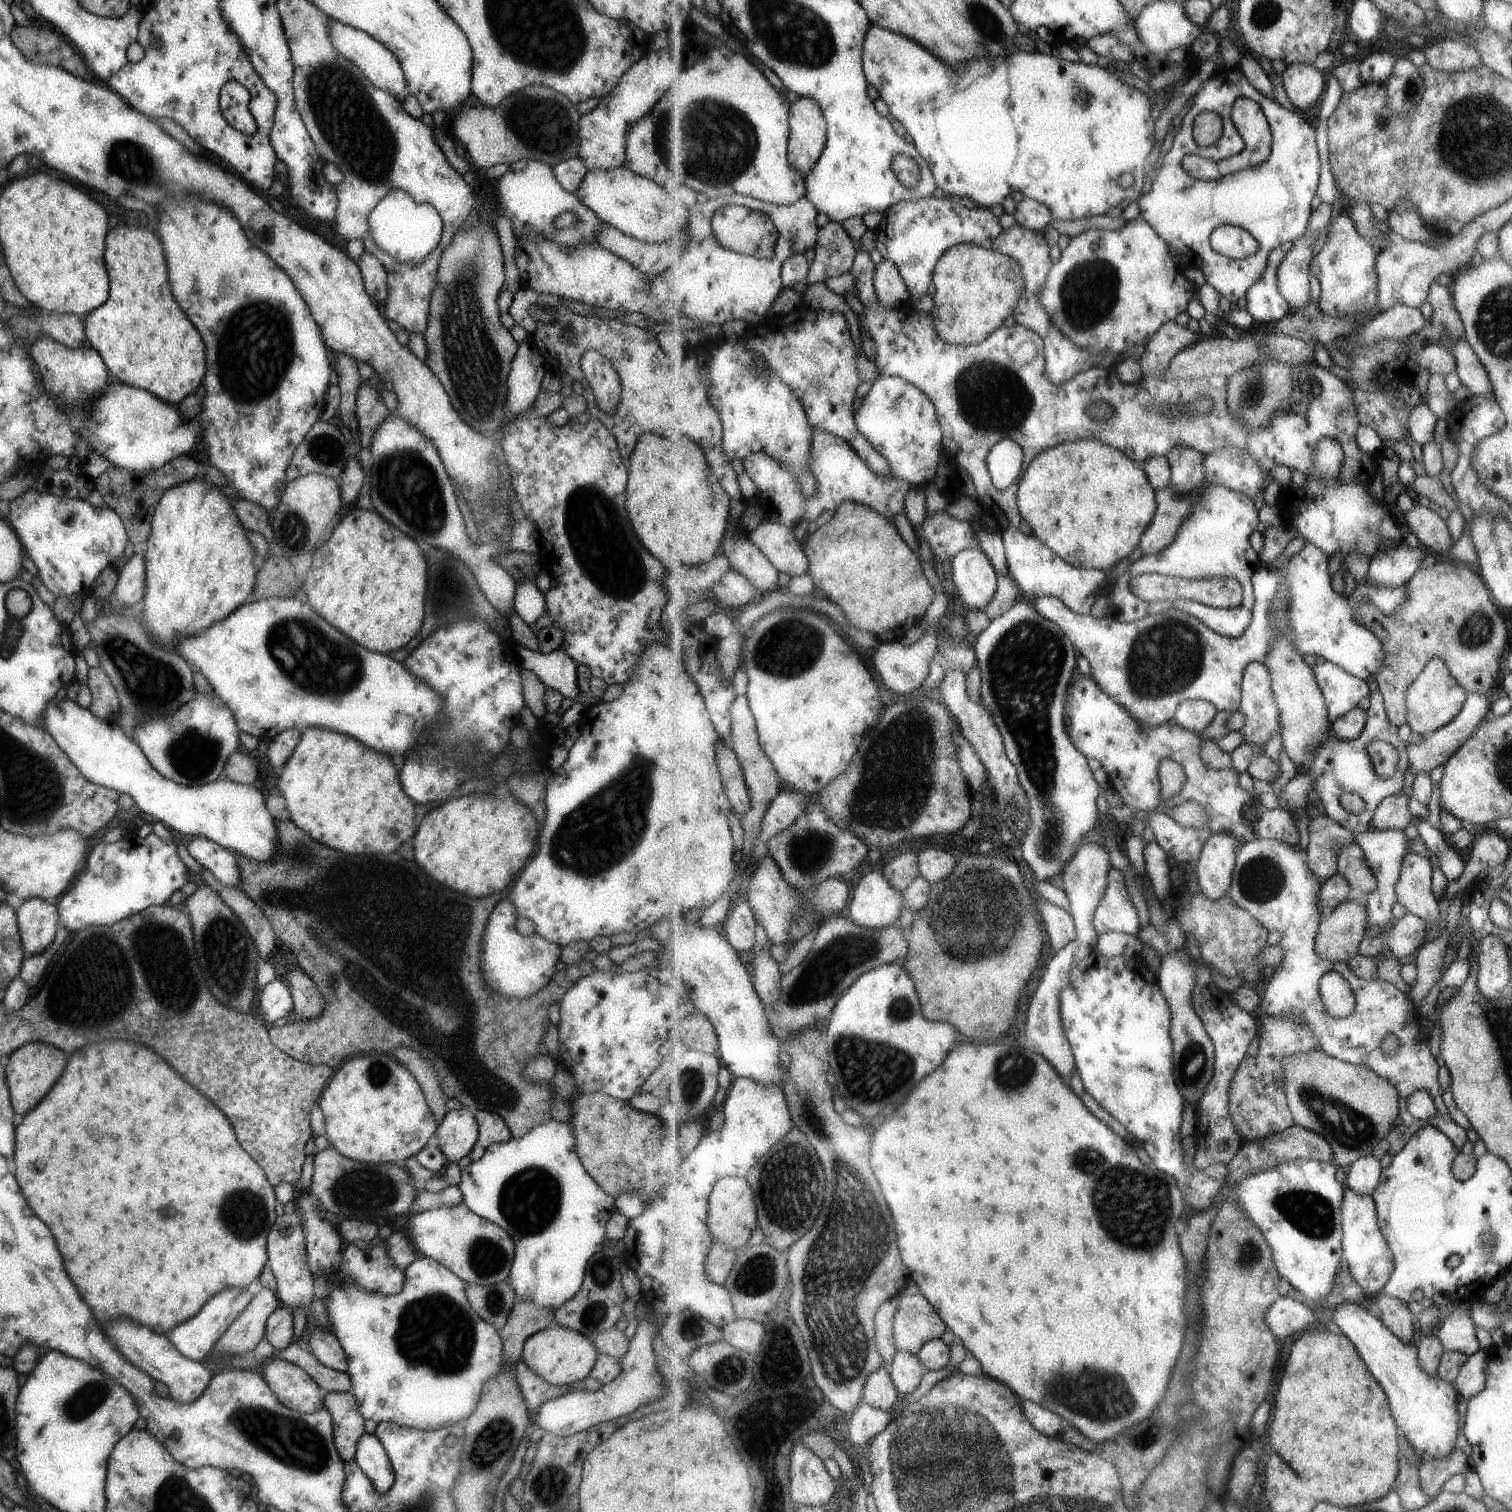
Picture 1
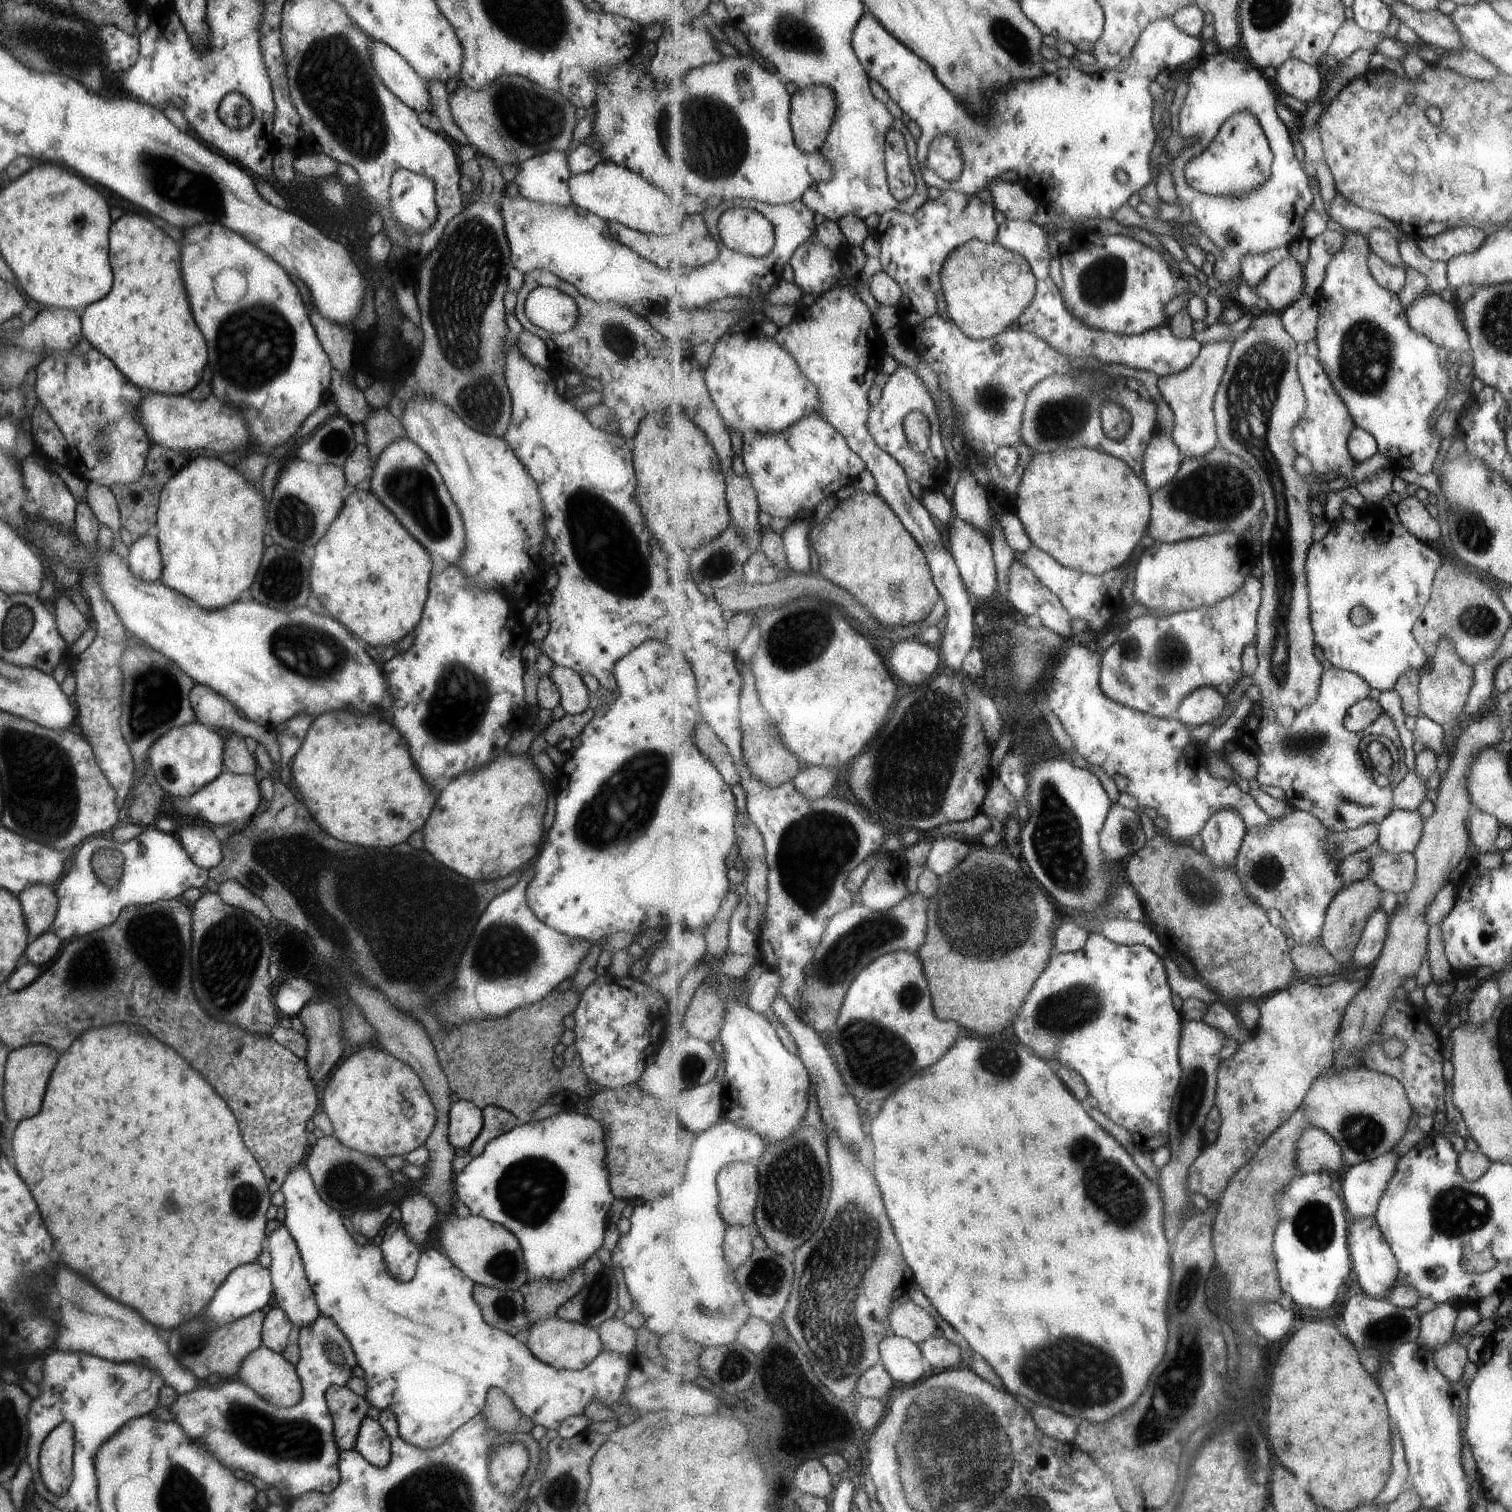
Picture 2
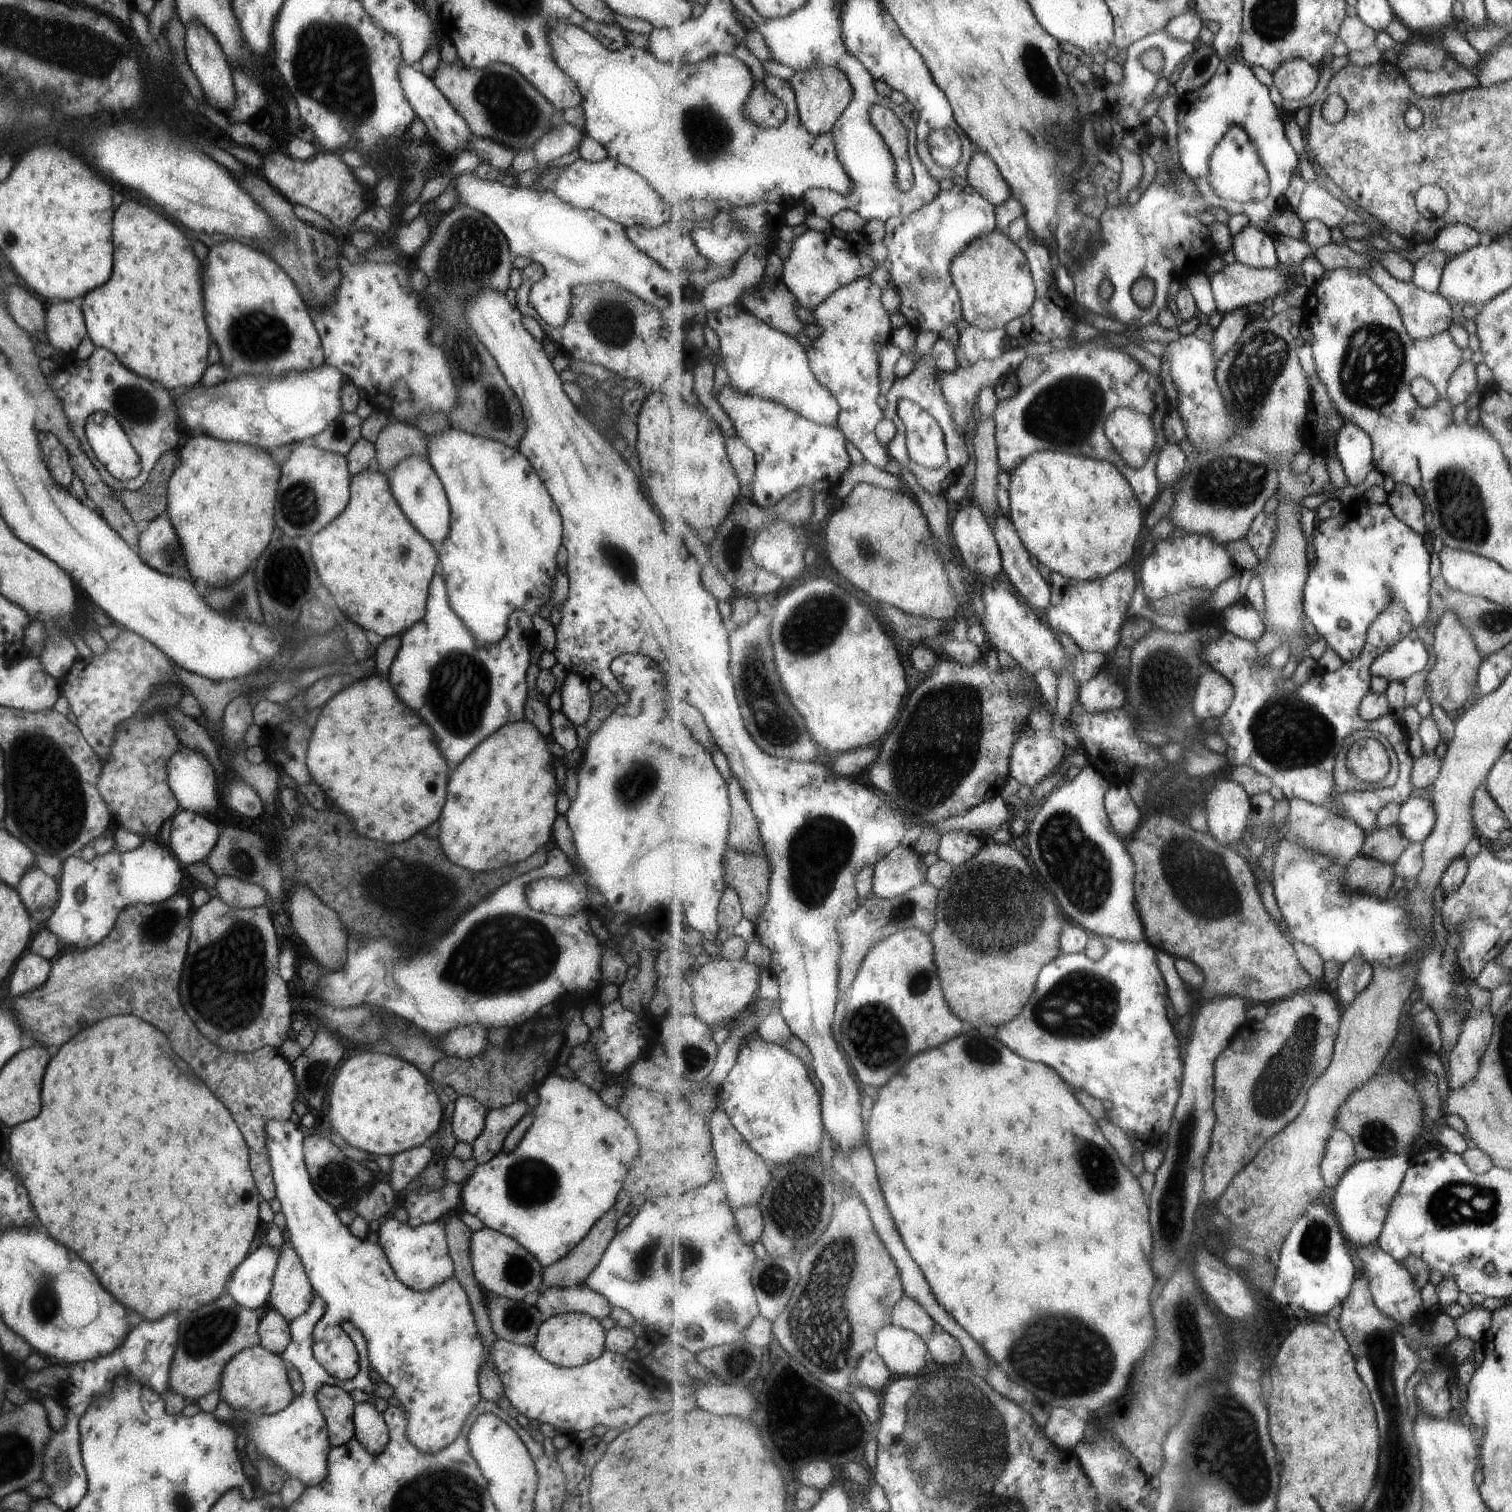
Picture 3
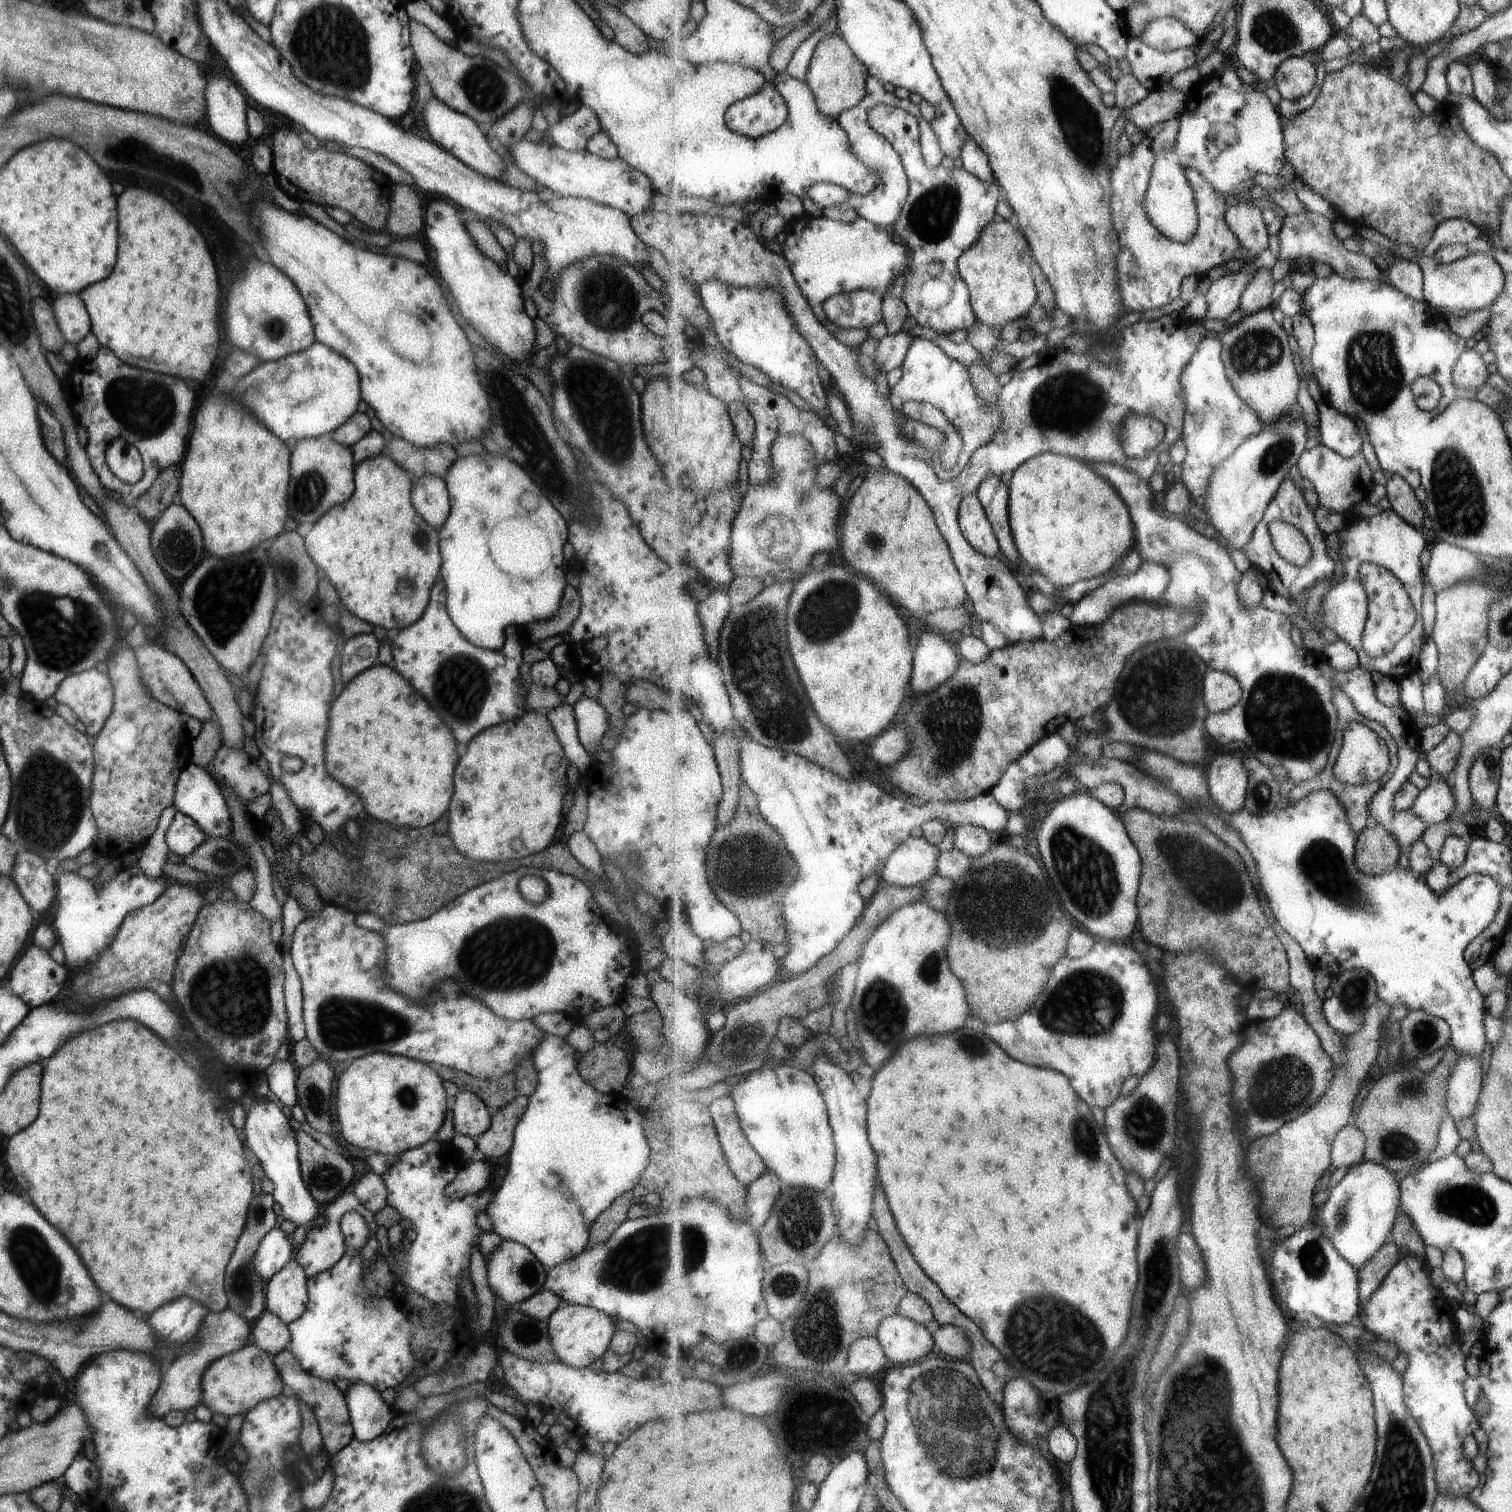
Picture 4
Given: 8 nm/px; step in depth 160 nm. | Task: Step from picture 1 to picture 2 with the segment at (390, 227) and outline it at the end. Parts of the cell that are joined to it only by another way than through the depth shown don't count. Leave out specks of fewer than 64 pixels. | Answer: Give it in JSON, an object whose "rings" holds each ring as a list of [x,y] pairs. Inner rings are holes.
{"rings":[[[397,169],[389,181],[389,206],[393,218],[403,227],[424,232],[437,216],[433,189],[429,177]]]}

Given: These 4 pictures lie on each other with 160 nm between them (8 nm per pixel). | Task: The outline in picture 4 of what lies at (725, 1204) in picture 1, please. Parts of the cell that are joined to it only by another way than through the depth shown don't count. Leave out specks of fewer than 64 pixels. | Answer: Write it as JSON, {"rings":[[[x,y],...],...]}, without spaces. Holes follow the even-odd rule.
{"rings":[[[725,1095],[709,1101],[709,1105],[725,1156],[729,1156],[730,1169],[737,1180],[749,1186],[768,1171],[768,1165],[748,1141],[734,1098]]]}

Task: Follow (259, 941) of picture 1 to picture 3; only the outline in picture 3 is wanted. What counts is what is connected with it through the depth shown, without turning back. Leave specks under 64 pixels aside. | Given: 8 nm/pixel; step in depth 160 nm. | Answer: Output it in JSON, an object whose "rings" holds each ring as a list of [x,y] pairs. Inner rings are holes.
{"rings":[[[221,875],[214,883],[218,897],[229,906],[238,909],[253,908],[263,905],[266,892],[258,885]]]}

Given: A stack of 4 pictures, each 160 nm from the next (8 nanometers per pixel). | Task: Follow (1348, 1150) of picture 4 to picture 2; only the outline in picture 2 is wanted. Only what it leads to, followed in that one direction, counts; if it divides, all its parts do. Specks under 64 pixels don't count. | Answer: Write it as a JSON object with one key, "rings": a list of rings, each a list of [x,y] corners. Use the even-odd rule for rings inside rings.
{"rings":[[[1309,1127],[1298,1143],[1298,1167],[1304,1174],[1340,1176],[1348,1170],[1339,1141],[1319,1127]]]}

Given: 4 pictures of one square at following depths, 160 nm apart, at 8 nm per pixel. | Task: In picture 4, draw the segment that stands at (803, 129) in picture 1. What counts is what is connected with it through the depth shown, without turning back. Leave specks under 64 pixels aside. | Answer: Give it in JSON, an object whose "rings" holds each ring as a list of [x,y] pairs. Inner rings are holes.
{"rings":[[[837,26],[835,31],[825,35],[816,44],[805,82],[813,91],[818,109],[824,115],[837,119],[842,112],[859,106],[867,96],[870,74],[862,60],[852,48],[849,48],[848,42]]]}

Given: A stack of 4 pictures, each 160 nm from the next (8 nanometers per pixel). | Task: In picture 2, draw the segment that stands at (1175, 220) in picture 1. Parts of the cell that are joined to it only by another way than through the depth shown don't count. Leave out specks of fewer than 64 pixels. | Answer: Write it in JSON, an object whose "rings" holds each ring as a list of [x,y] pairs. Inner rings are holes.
{"rings":[[[1218,49],[1215,54],[1202,58],[1199,64],[1192,68],[1187,78],[1189,90],[1178,114],[1178,132],[1182,140],[1196,138],[1196,141],[1191,145],[1193,154],[1187,158],[1185,156],[1187,150],[1185,152],[1181,150],[1179,156],[1174,161],[1167,161],[1165,166],[1169,168],[1174,181],[1174,188],[1177,194],[1175,204],[1179,208],[1179,212],[1182,212],[1183,209],[1189,210],[1195,219],[1192,227],[1196,230],[1196,233],[1202,231],[1214,245],[1223,251],[1223,259],[1214,259],[1213,272],[1215,273],[1215,278],[1222,284],[1228,284],[1229,280],[1233,280],[1237,286],[1239,281],[1243,279],[1242,258],[1244,256],[1248,254],[1263,254],[1281,247],[1289,247],[1293,241],[1303,238],[1301,233],[1301,230],[1303,230],[1303,218],[1309,212],[1309,208],[1313,206],[1313,188],[1311,188],[1311,178],[1309,178],[1311,170],[1308,166],[1301,165],[1301,162],[1297,160],[1295,146],[1293,146],[1289,130],[1281,122],[1281,118],[1277,114],[1277,103],[1280,101],[1280,97],[1276,88],[1268,78],[1263,76],[1262,70],[1253,66],[1249,60],[1239,62],[1239,60],[1233,60],[1227,55],[1227,52]],[[1240,111],[1251,111],[1259,119],[1260,125],[1265,131],[1274,154],[1271,178],[1262,187],[1242,197],[1229,198],[1202,193],[1192,184],[1189,184],[1186,176],[1188,164],[1195,156],[1201,154],[1208,144],[1211,144],[1211,140],[1219,134],[1221,126]]]}

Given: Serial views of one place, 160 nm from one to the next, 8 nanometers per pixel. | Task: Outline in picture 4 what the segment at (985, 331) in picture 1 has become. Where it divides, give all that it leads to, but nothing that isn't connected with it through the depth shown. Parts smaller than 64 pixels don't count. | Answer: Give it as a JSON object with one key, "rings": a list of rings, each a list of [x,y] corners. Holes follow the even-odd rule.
{"rings":[[[998,218],[988,224],[981,238],[960,258],[960,275],[968,284],[972,307],[979,322],[986,326],[1003,327],[1027,316],[1037,302],[1035,260],[1025,236],[1015,230],[1011,221]]]}

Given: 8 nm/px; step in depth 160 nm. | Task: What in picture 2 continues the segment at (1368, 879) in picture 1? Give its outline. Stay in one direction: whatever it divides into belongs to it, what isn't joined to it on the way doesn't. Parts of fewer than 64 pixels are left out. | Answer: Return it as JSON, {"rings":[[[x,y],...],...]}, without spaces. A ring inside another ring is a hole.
{"rings":[[[1378,846],[1373,848],[1372,871],[1368,876],[1383,892],[1407,894],[1416,883],[1418,869],[1414,853],[1388,853]]]}

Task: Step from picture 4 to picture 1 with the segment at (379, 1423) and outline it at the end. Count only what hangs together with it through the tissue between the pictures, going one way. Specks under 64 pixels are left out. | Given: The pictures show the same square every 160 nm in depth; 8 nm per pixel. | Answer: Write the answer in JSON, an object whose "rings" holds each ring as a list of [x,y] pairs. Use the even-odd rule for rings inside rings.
{"rings":[[[363,1432],[358,1436],[353,1459],[378,1493],[389,1490],[393,1482],[392,1464],[375,1433]]]}

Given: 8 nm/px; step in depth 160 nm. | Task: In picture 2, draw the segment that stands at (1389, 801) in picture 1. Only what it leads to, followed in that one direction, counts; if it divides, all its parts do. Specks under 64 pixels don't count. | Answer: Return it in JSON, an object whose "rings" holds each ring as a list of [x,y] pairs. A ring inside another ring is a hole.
{"rings":[[[1416,770],[1408,771],[1407,776],[1395,785],[1394,810],[1417,810],[1427,798],[1427,790],[1427,781]]]}

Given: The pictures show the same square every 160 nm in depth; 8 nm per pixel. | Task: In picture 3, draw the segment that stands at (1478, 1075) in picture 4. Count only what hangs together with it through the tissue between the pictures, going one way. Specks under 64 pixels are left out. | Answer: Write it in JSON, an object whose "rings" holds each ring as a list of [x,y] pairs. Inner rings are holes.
{"rings":[[[1488,1006],[1479,1012],[1465,1014],[1458,1043],[1447,1055],[1448,1085],[1458,1091],[1470,1084],[1478,1073],[1480,1060],[1489,1042],[1493,1014]]]}

